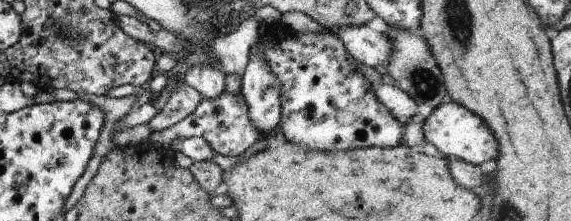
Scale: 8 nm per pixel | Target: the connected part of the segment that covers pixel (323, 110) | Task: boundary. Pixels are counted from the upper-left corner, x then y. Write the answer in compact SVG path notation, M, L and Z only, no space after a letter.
M282 24L267 26L266 32L271 34L270 40L257 41L257 48L263 52L263 58L271 70L271 74L275 76L276 83L279 85L279 106L280 118L279 118L279 131L287 142L295 144L295 146L305 146L305 148L315 148L315 150L347 150L347 148L391 148L397 145L401 145L401 136L403 136L402 124L387 111L385 106L381 102L377 102L377 98L370 93L372 86L363 78L360 72L357 72L357 62L345 52L345 46L341 44L341 40L335 36L333 31L322 31L313 34L301 34L301 32L293 32L289 26L283 26Z

